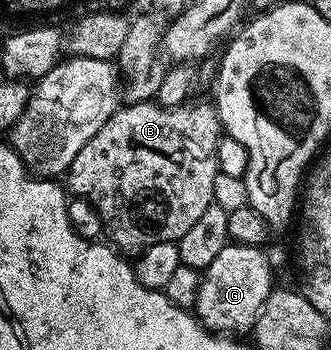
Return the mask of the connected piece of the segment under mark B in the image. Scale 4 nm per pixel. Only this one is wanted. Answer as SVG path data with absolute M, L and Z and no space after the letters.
M153 100L126 103L71 162L68 191L86 196L97 207L118 253L139 254L155 242L181 240L213 204L221 119L210 101L192 104L165 108Z

